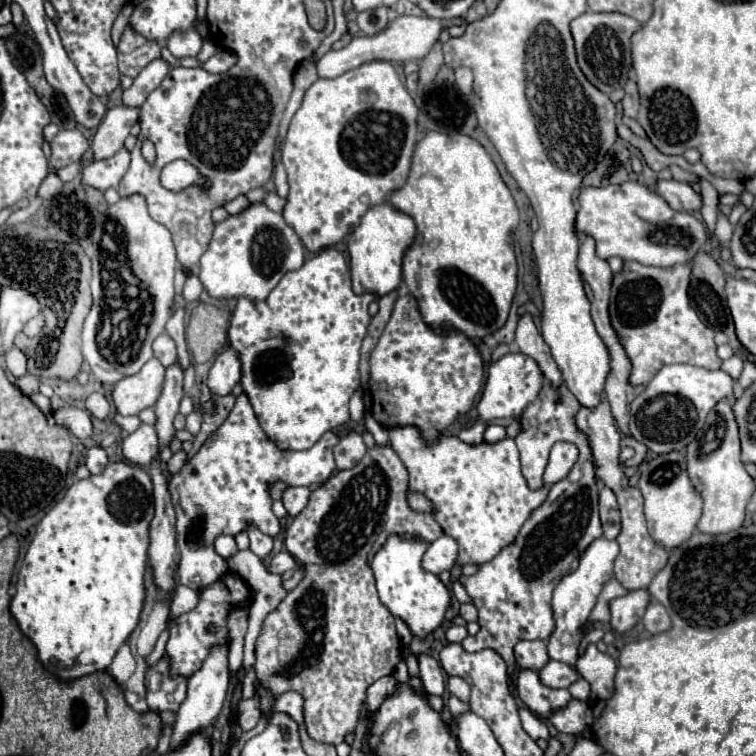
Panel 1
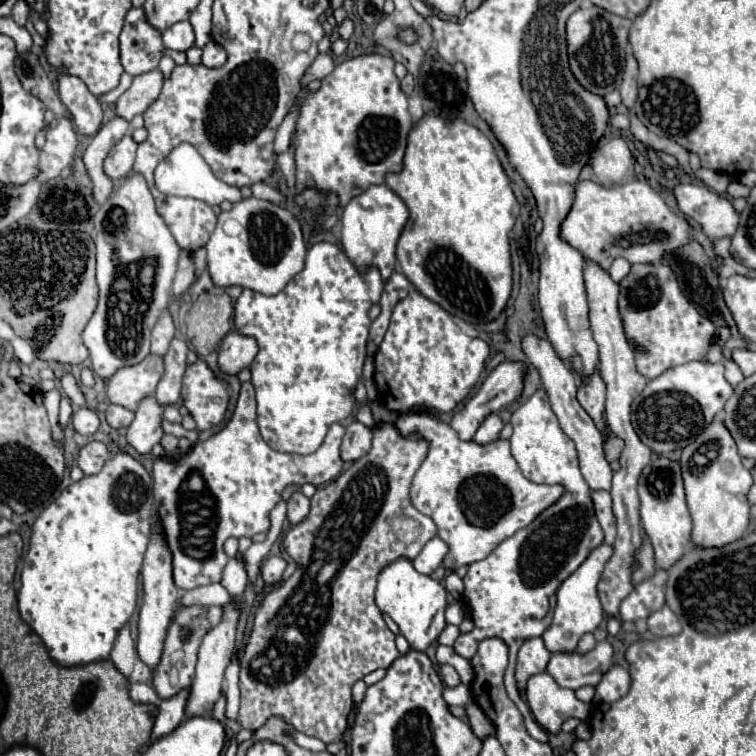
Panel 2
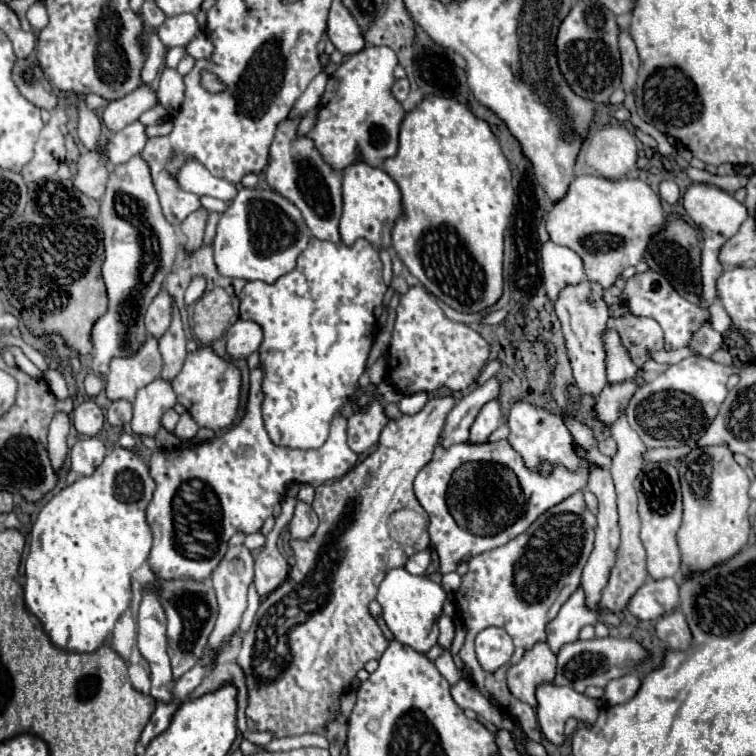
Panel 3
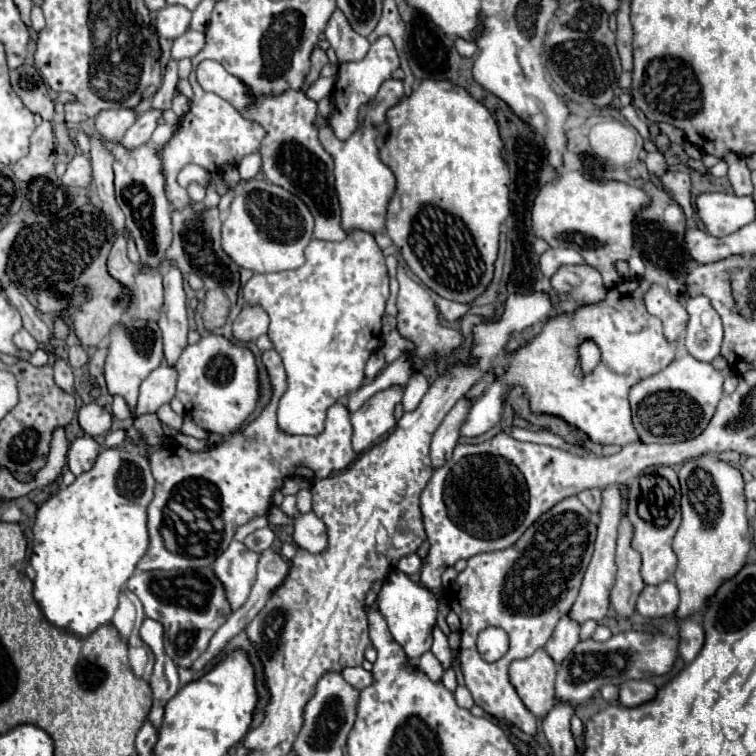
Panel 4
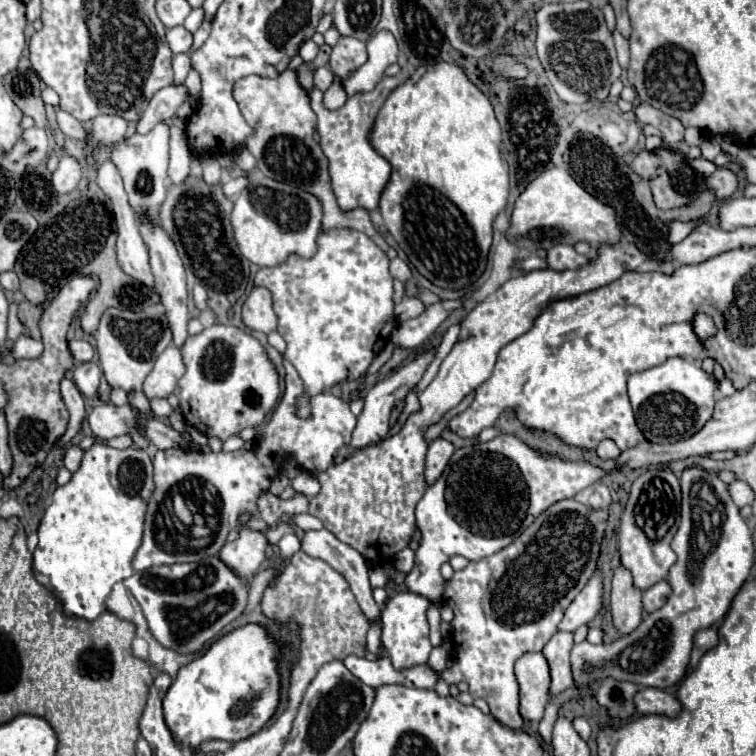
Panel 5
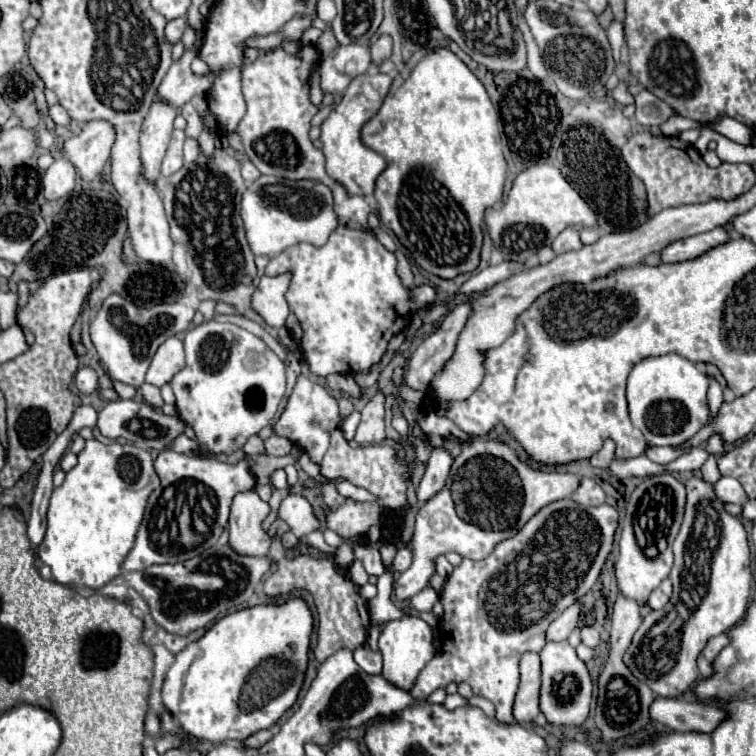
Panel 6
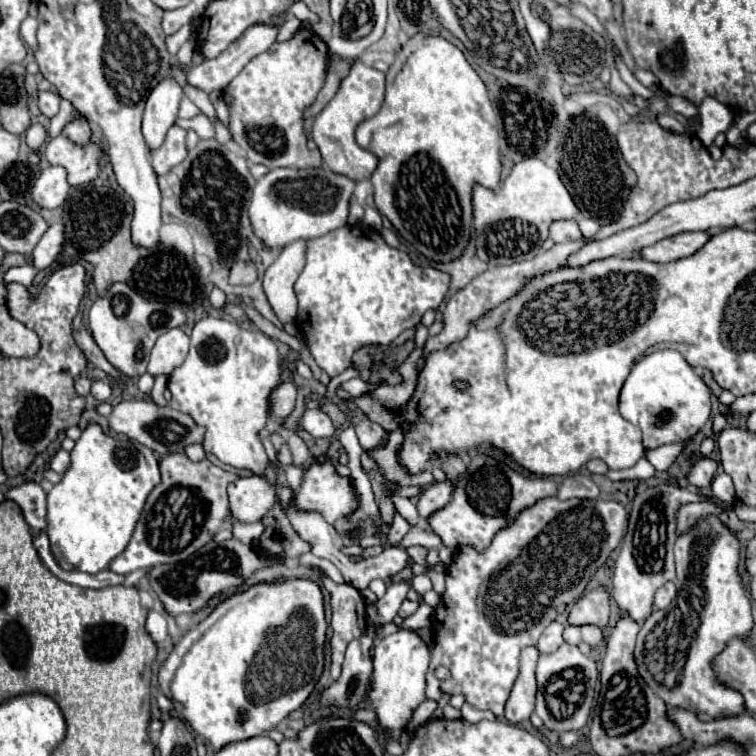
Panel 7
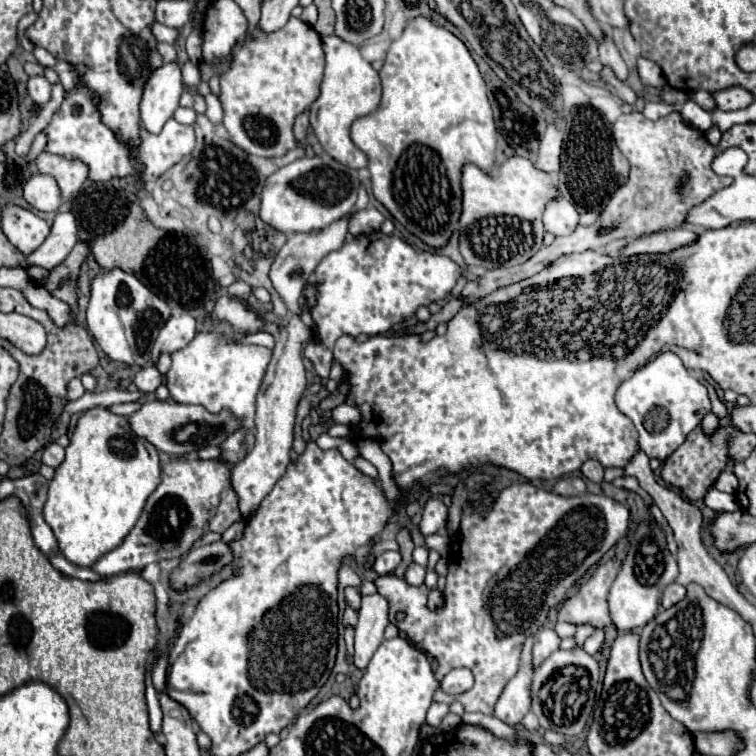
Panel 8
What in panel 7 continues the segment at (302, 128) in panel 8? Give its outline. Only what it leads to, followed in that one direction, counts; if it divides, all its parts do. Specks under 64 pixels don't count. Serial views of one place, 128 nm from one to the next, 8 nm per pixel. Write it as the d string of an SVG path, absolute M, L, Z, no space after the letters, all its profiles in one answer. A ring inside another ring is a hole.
M332 58L332 60L330 60L330 64L328 64L328 72L326 72L326 80L324 80L324 86L322 86L322 90L318 92L316 102L304 112L306 118L318 114L318 112L320 112L320 110L334 98L334 94L336 94L338 88L340 88L340 82L348 76L352 62L354 62L354 60L346 60L346 58L338 58L338 60Z

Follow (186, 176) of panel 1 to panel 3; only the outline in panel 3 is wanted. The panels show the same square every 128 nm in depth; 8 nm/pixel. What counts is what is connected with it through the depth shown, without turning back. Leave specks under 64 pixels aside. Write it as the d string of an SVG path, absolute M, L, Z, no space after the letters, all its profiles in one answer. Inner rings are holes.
M186 160L176 174L176 182L186 192L192 192L196 196L212 196L224 202L230 202L238 192L234 184L212 176L208 168L198 160Z

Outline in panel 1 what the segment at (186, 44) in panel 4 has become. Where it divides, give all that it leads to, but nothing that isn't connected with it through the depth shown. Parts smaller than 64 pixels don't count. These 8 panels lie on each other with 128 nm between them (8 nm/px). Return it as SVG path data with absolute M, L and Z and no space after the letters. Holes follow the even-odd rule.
M222 48L208 62L204 62L202 68L208 70L208 72L212 72L212 74L220 74L220 72L230 70L234 64L236 64L236 54L230 52L230 50L226 50L226 48Z

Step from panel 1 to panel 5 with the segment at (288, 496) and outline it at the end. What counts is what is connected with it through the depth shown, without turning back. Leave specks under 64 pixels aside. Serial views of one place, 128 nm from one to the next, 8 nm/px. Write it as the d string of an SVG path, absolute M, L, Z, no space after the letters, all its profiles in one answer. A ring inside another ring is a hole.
M322 528L322 530L304 532L302 550L312 558L320 558L320 560L328 562L350 582L350 588L352 588L364 616L370 620L370 624L374 624L380 618L382 610L374 602L372 588L368 582L368 564L354 548L348 548L348 544L336 540L336 536L332 532Z

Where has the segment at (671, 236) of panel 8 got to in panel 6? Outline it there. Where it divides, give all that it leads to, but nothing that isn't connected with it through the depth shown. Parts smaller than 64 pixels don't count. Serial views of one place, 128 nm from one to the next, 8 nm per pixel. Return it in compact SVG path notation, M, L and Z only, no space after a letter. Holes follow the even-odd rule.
M714 228L704 234L690 236L686 240L672 242L668 248L662 252L662 262L684 262L684 260L694 260L708 252L710 248L716 248L720 244L726 244L730 240L730 234L724 228Z

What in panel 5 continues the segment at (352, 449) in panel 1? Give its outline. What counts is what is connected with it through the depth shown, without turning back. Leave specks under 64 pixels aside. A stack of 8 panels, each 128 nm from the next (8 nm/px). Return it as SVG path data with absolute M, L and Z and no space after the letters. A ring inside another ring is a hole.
M424 352L414 362L408 362L404 366L400 366L394 374L390 374L386 380L380 380L372 390L368 390L364 410L360 412L358 424L356 424L354 432L352 432L352 442L350 442L352 448L360 450L360 448L366 448L368 444L376 444L382 438L386 438L386 434L390 430L390 412L392 412L394 404L398 400L404 400L404 396L422 380L422 374L424 374L426 366L432 362L432 358L434 358L434 352Z

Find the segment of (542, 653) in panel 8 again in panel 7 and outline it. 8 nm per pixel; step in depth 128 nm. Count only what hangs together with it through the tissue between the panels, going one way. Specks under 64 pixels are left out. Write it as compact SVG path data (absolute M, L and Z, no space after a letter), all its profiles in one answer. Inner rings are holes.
M552 622L552 624L544 630L542 638L538 640L538 650L540 650L540 652L554 652L556 648L560 648L560 646L564 644L562 632L564 632L564 624Z

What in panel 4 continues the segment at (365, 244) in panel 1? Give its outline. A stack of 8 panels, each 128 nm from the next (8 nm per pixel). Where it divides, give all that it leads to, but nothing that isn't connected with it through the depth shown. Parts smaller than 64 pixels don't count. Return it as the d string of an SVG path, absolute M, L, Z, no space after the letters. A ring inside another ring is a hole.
M390 78L380 86L378 96L370 104L362 106L360 128L346 142L340 142L332 134L328 124L324 124L318 130L322 146L328 150L328 154L334 158L334 164L336 164L336 168L334 168L336 192L340 198L341 225L346 232L354 232L354 230L364 230L370 234L384 232L386 210L388 210L388 202L392 200L394 190L396 190L396 178L394 178L392 170L380 160L378 148L376 148L376 138L378 138L378 128L386 120L386 112L394 104L398 104L402 98L404 98L402 80Z

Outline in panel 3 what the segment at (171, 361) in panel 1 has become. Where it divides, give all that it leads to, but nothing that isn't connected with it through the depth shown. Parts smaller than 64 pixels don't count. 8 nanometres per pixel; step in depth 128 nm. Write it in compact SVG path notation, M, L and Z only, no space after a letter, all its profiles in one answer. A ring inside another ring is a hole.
M164 290L150 304L144 322L146 322L148 334L152 338L156 338L156 340L160 340L168 332L170 322L172 322L172 306L170 306L170 298L168 298L168 294Z

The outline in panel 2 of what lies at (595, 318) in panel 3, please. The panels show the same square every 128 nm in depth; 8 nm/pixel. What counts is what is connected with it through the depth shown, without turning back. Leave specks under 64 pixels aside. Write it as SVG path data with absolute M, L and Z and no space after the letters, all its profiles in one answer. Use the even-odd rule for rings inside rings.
M596 372L596 376L592 376L592 380L588 380L588 384L578 384L578 402L580 406L586 410L586 414L594 420L596 428L602 432L602 436L606 434L606 422L604 422L604 406L606 406L606 388L604 382L600 380L600 374Z

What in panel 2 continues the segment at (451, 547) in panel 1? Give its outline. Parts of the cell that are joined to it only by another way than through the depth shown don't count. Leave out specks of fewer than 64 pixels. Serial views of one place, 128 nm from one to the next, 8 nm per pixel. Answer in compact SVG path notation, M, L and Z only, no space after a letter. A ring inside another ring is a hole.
M432 538L424 548L422 552L414 558L414 568L420 572L420 574L432 574L444 560L448 552L448 544L440 538Z

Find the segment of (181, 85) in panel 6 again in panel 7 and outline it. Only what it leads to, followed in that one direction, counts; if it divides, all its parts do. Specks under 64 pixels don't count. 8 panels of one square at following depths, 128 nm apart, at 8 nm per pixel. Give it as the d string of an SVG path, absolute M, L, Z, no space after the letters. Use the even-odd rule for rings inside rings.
M256 24L256 26L248 28L248 32L244 32L236 42L232 42L218 58L214 58L214 60L204 60L200 66L182 66L180 62L174 62L174 66L178 66L178 68L186 74L186 82L188 82L192 88L200 88L200 90L204 90L206 94L210 94L210 92L214 92L214 90L224 90L224 88L232 82L232 78L234 78L254 56L266 52L266 50L274 44L278 30L280 30L280 28L268 28L266 24Z

